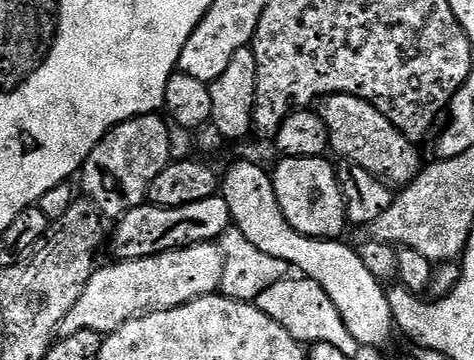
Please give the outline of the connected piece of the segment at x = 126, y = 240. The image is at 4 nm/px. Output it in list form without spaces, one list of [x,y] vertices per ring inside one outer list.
[[[222,196],[182,204],[181,207],[159,207],[144,204],[123,214],[115,223],[111,234],[111,258],[120,262],[137,260],[145,256],[176,250],[178,246],[192,246],[198,242],[215,242],[232,229],[229,204]]]

